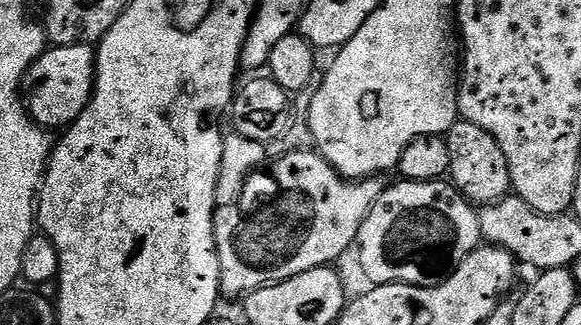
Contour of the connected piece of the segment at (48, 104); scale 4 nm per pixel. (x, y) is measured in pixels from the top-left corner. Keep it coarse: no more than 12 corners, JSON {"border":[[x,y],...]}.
{"border":[[57,45],[28,68],[22,100],[63,131],[96,88],[96,49]]}

